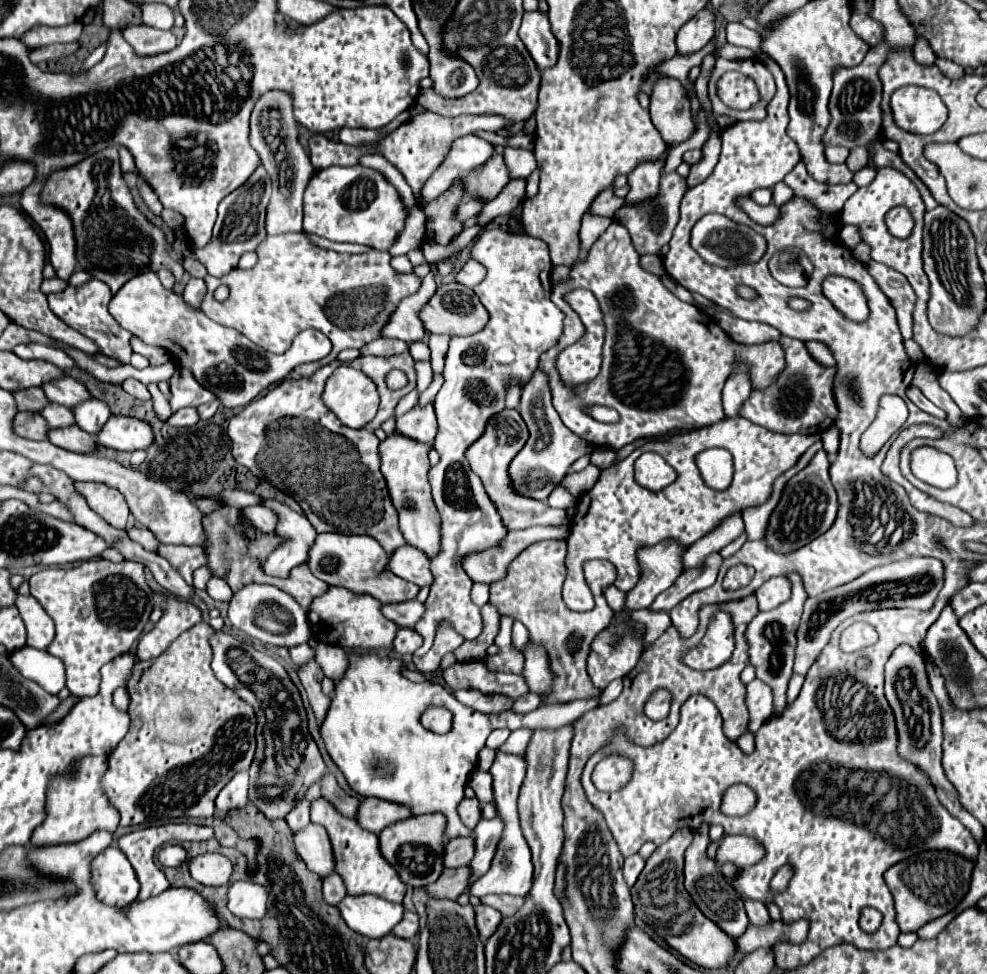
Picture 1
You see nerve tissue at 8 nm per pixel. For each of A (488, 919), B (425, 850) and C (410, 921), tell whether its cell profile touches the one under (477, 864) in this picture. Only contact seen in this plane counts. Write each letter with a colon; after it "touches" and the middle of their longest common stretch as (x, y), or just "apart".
A: apart
B: apart
C: apart

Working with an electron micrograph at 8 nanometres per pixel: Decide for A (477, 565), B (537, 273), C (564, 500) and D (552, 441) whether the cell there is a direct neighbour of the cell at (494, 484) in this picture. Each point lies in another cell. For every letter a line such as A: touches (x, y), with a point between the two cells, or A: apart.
A: touches (539, 524)
B: touches (480, 478)
C: touches (554, 507)
D: touches (515, 456)

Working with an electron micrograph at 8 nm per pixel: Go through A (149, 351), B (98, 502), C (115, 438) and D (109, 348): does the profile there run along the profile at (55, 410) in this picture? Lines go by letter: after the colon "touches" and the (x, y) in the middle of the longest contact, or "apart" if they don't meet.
A: apart
B: apart
C: apart
D: apart

